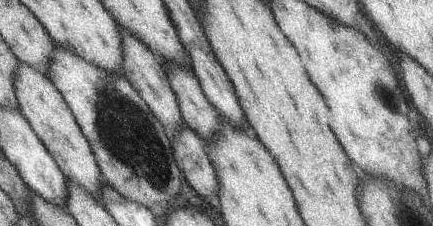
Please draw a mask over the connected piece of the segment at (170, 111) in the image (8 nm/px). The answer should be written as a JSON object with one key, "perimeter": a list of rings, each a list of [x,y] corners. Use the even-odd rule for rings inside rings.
{"perimeter":[[[119,27],[122,37],[122,73],[129,80],[129,83],[139,92],[145,100],[153,115],[164,125],[170,135],[184,125],[176,95],[169,83],[163,61],[155,55],[146,43],[143,43],[136,35],[133,35],[125,28]]]}

